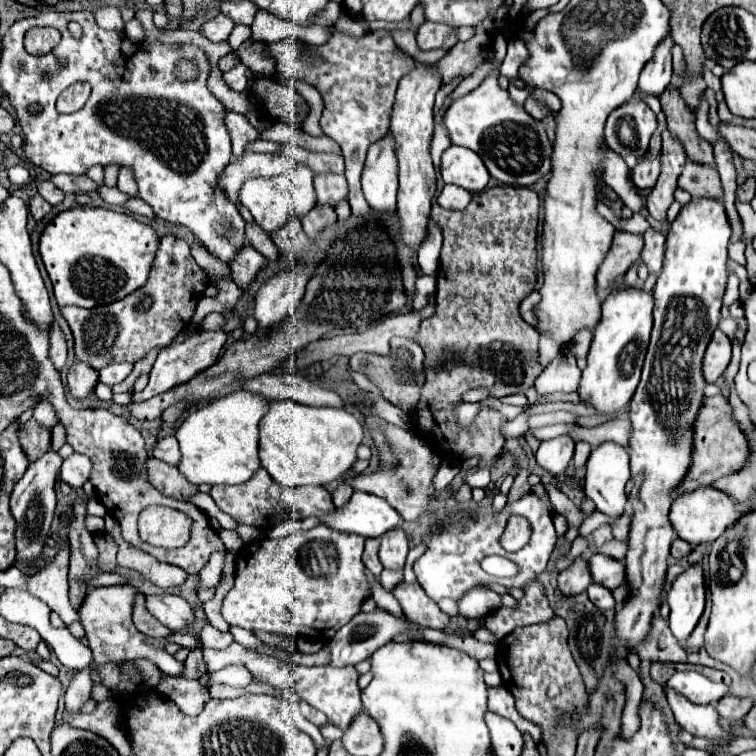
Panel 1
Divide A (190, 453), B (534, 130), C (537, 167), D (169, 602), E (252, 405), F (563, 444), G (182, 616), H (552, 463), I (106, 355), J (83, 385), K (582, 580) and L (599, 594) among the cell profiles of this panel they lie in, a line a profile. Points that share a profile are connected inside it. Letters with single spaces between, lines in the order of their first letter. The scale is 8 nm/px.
A E
B C
D G
F H
I
J
K
L

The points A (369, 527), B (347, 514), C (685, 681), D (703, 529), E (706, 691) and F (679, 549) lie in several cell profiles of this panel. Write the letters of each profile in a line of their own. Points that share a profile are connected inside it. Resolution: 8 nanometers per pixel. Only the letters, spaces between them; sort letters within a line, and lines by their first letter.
A B
C E
D
F

